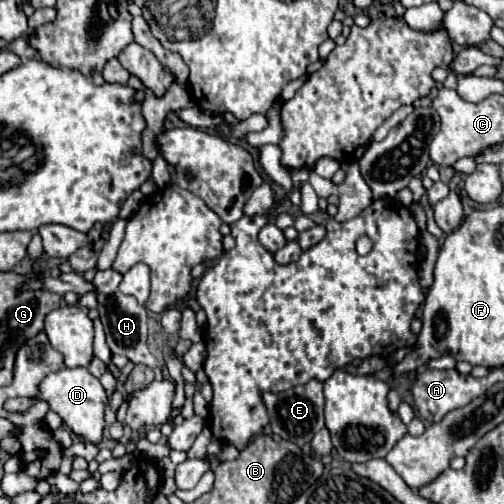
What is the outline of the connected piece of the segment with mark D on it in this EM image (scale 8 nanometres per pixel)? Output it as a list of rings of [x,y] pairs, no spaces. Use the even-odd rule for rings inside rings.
[[[62,368],[58,372],[48,374],[38,386],[38,398],[48,402],[50,410],[54,410],[64,424],[84,440],[98,444],[102,440],[104,430],[104,408],[106,408],[106,392],[98,378],[94,378],[86,368]]]

